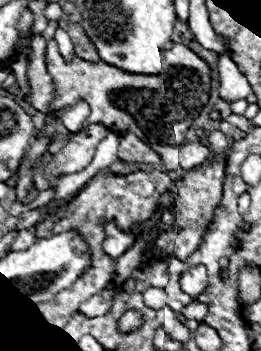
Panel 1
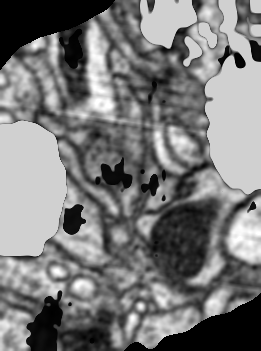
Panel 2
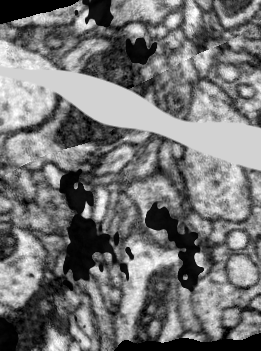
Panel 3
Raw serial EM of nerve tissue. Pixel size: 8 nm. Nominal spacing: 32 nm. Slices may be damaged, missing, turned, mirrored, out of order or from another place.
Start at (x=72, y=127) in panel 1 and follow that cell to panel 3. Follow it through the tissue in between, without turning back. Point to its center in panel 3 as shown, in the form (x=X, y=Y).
(x=54, y=177)

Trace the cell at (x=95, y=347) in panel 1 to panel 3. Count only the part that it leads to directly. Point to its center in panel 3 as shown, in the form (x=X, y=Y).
(x=231, y=316)

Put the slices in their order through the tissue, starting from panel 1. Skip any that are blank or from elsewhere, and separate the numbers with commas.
1, 2, 3

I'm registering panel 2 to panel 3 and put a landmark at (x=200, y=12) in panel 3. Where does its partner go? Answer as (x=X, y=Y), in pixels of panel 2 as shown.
(x=111, y=347)

